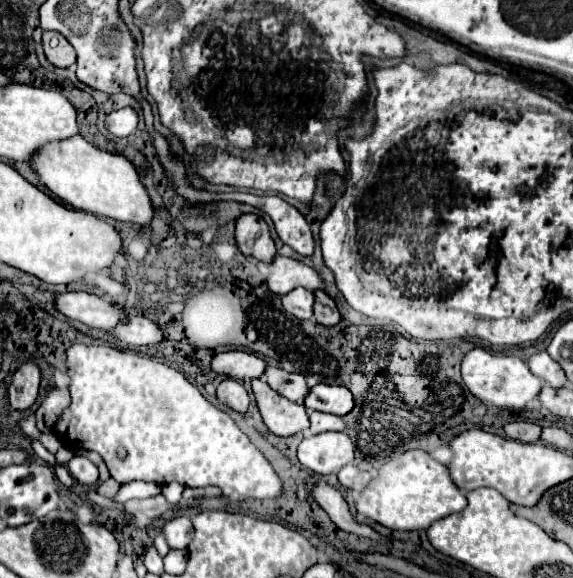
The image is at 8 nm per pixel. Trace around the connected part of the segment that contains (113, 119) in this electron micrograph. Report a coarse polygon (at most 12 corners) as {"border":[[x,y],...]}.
{"border":[[132,107],[112,111],[106,127],[116,137],[136,131],[138,113]]}

